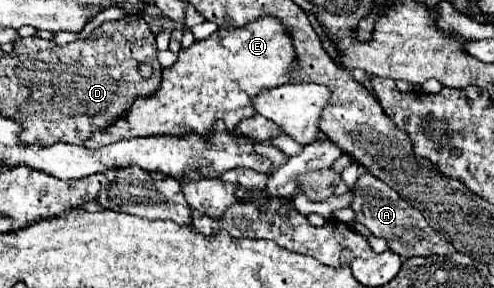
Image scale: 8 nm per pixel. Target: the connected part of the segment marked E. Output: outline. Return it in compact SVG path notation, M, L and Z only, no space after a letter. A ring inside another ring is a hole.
M260 18L256 22L250 22L240 28L218 28L212 36L206 40L196 40L188 50L180 50L176 64L172 68L164 68L164 80L162 88L150 96L150 98L138 98L128 112L128 116L122 116L112 124L106 132L94 134L90 140L84 142L84 146L102 148L110 142L118 142L122 138L134 138L134 136L154 136L154 134L172 134L172 136L186 136L186 134L200 134L200 136L212 136L214 124L218 120L224 120L228 132L234 132L238 124L246 118L256 116L256 110L252 106L252 98L260 94L260 90L272 90L276 86L288 84L292 78L292 68L296 68L296 50L292 46L292 34L288 34L286 26L276 18Z

